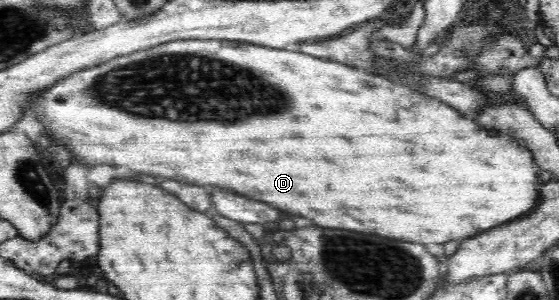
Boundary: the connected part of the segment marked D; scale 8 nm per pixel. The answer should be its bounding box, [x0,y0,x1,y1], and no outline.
[27,39,541,243]

